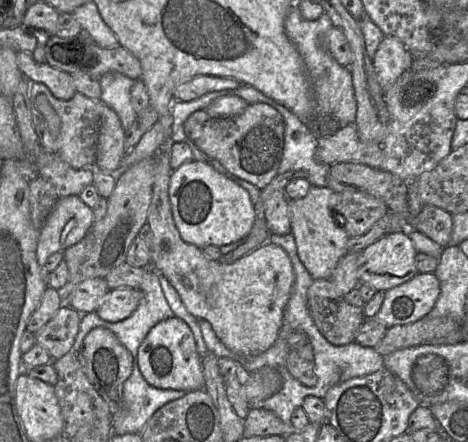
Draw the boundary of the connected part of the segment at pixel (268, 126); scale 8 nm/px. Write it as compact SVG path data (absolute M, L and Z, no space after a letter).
M252 103L239 115L213 118L206 110L192 113L184 123L186 136L210 158L220 162L231 174L259 190L278 175L284 148L285 122L282 115L266 103Z

